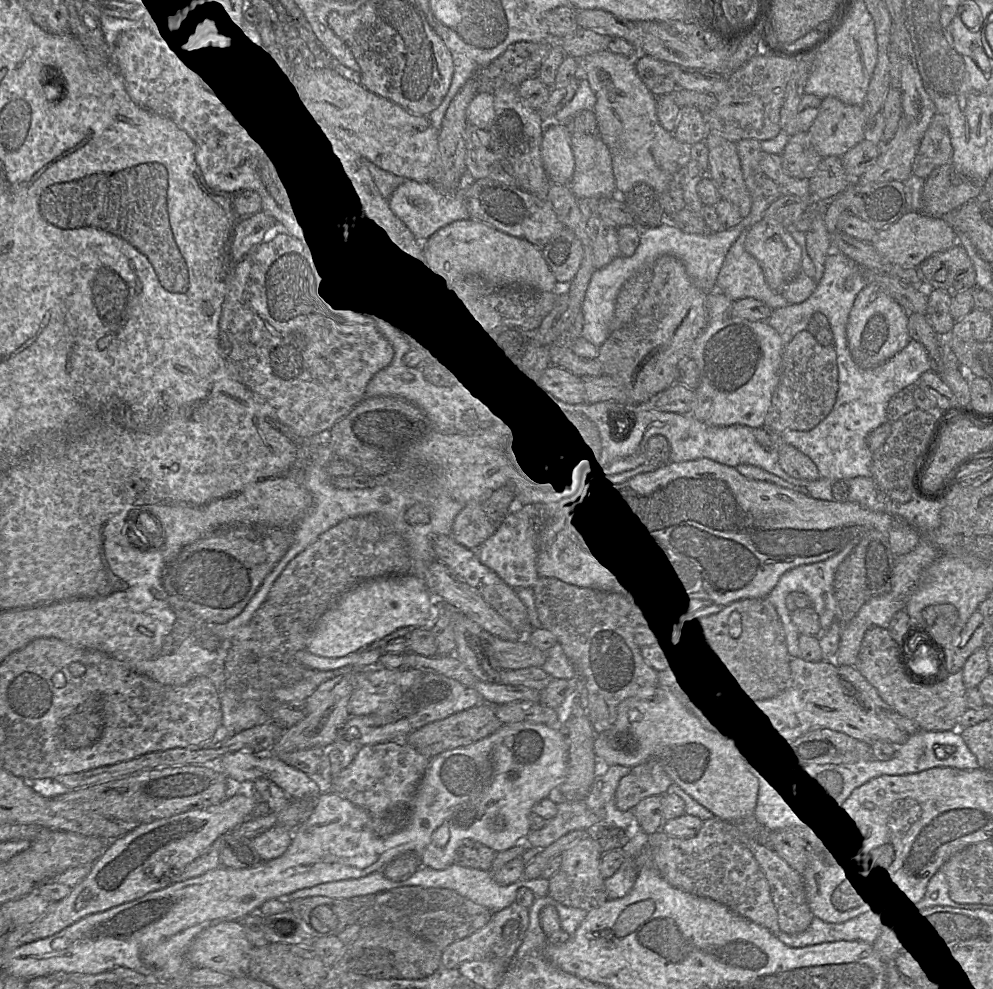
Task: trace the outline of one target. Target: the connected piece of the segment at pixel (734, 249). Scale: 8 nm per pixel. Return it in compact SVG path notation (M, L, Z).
M743 231L729 248L716 280L716 291L736 301L755 298L771 309L787 306L789 303L767 284L758 261L744 247L747 231Z

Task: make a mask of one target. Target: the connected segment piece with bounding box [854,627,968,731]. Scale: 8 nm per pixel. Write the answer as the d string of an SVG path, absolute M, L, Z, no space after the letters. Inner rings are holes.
M871 628L863 637L854 667L891 709L915 721L921 730L951 730L968 709L962 672L947 673L944 679L936 683L918 681L909 675L909 671L904 672L901 656L902 651L887 628Z

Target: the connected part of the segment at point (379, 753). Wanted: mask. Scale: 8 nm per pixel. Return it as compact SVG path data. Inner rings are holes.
M385 742L385 743L380 743L380 744L372 744L372 745L362 746L362 747L360 747L359 751L357 752L356 756L351 761L351 763L344 770L342 770L339 774L337 774L331 778L330 791L339 795L340 797L348 800L348 801L350 801L354 805L366 810L371 816L372 829L373 829L373 832L375 833L375 835L378 837L385 837L385 836L391 835L391 834L401 830L402 828L404 828L407 825L408 821L410 820L410 816L411 816L411 813L413 810L413 805L414 805L414 798L415 798L419 784L426 772L426 769L427 769L429 763L430 763L429 758L420 754L414 748L407 745L406 743Z

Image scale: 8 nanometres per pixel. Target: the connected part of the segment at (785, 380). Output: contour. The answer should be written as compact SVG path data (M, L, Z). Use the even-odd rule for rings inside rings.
M806 330L798 332L783 348L780 379L762 428L775 434L787 430L813 429L831 411L837 390L838 370L834 346L821 345Z

